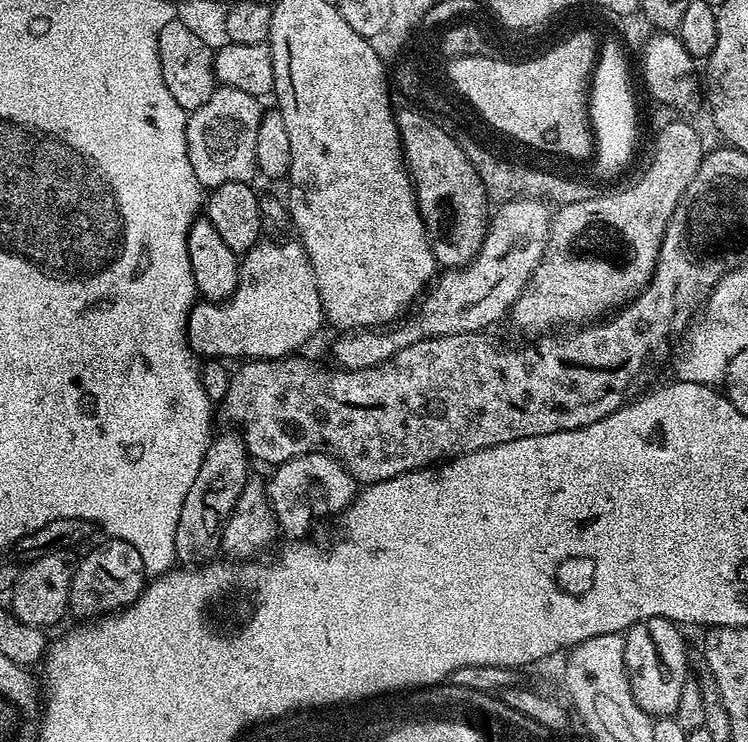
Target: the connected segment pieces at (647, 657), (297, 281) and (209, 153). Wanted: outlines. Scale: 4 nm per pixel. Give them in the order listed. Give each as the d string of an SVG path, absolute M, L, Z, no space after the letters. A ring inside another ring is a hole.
M650 618L629 628L624 636L625 674L638 706L652 718L672 718L678 710L682 686L690 678L684 657L684 636L679 627L666 618Z
M261 242L243 253L240 260L240 281L236 289L232 291L231 296L227 300L219 302L197 302L193 304L190 314L188 315L188 347L196 353L200 358L227 358L226 356L244 356L240 358L251 358L254 360L282 360L285 356L290 356L299 353L300 347L315 334L320 328L320 323L325 323L324 303L320 300L318 294L318 286L314 278L314 270L310 266L308 256L300 247L299 243L280 245L280 242Z
M217 87L212 97L191 112L186 126L186 142L190 166L198 174L198 182L208 190L226 182L248 182L257 175L256 147L262 115L261 101L246 90Z

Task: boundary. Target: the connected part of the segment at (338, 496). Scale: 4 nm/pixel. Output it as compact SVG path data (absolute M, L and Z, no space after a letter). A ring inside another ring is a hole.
M311 452L310 454L302 454L294 456L287 460L285 464L275 465L272 477L267 477L266 487L268 489L268 501L272 507L272 513L276 516L276 523L279 531L285 532L288 538L304 538L308 531L312 528L315 520L320 520L323 516L339 517L344 509L352 505L352 501L358 495L357 481L352 479L347 468L339 464L333 456L327 456L321 452Z

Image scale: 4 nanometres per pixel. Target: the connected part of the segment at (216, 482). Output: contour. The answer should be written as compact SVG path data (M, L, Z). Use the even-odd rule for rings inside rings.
M231 431L222 433L220 437L217 435L209 443L206 454L202 458L202 466L198 470L194 482L190 485L189 492L186 493L186 502L182 502L182 514L178 518L178 530L176 531L176 559L181 565L195 565L197 563L196 556L204 555L204 558L208 558L211 557L208 555L212 551L217 551L220 548L220 533L224 527L224 521L232 513L236 499L240 497L244 487L248 485L250 479L248 450L244 446L243 435L239 431Z

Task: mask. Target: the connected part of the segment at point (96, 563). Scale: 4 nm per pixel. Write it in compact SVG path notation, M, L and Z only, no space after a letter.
M104 538L101 541L101 544L94 545L81 560L77 559L72 569L72 585L70 586L68 603L71 615L80 616L76 618L99 618L119 612L139 598L140 591L144 589L146 583L142 558L138 555L138 550L134 550L134 546L130 546L130 542L111 538Z

